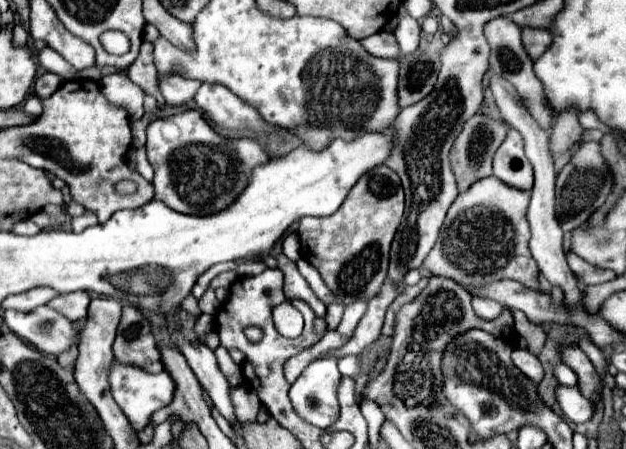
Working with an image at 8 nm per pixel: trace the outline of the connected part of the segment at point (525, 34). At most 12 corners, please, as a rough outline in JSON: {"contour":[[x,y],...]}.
{"contour":[[522,27],[530,59],[538,59],[552,43],[546,29]]}

